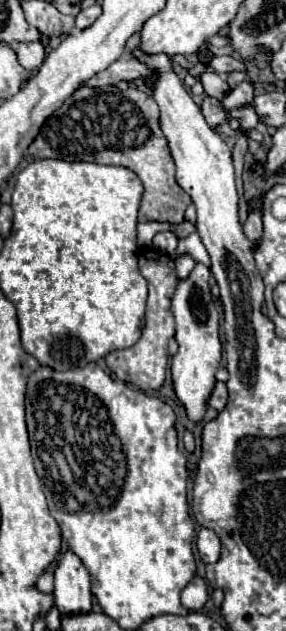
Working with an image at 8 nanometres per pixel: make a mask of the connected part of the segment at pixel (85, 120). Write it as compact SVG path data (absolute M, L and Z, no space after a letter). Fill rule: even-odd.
M105 85L105 87L81 87L77 93L73 93L73 97L69 97L69 101L65 101L41 127L39 135L35 137L35 141L29 145L29 153L37 159L63 159L63 161L95 161L95 163L103 163L103 165L123 165L127 169L131 169L143 183L145 191L141 197L141 207L139 207L139 221L171 221L171 223L179 223L183 221L183 213L187 209L187 205L191 203L189 195L177 185L175 181L175 163L171 159L169 147L167 147L167 139L163 137L161 131L149 131L155 129L157 119L155 119L155 103L149 103L149 95L129 87L127 91L117 91L117 87L113 85Z

